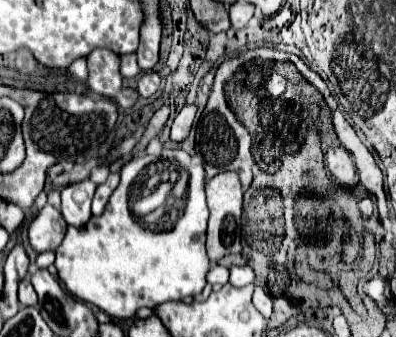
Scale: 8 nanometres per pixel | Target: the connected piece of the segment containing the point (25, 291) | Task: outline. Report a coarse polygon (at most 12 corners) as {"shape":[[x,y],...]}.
{"shape":[[29,279],[19,285],[19,303],[23,307],[37,303],[37,293]]}

